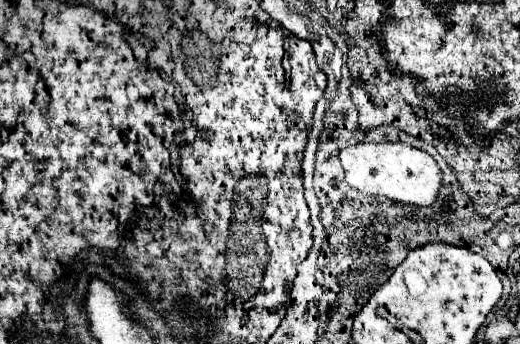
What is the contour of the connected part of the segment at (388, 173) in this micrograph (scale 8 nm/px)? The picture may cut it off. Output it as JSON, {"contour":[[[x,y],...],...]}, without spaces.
{"contour":[[[401,142],[357,144],[341,150],[339,158],[345,170],[345,182],[363,194],[385,196],[399,204],[423,208],[431,208],[437,204],[439,192],[443,188],[443,172],[437,166],[437,162],[423,150]]]}

